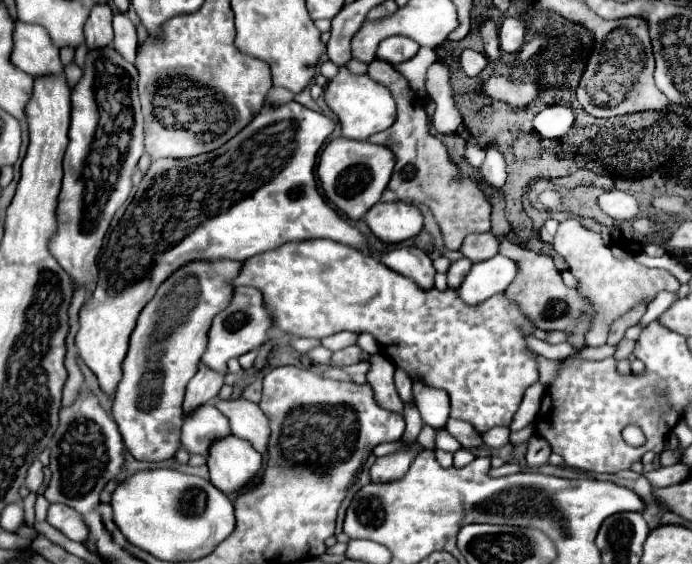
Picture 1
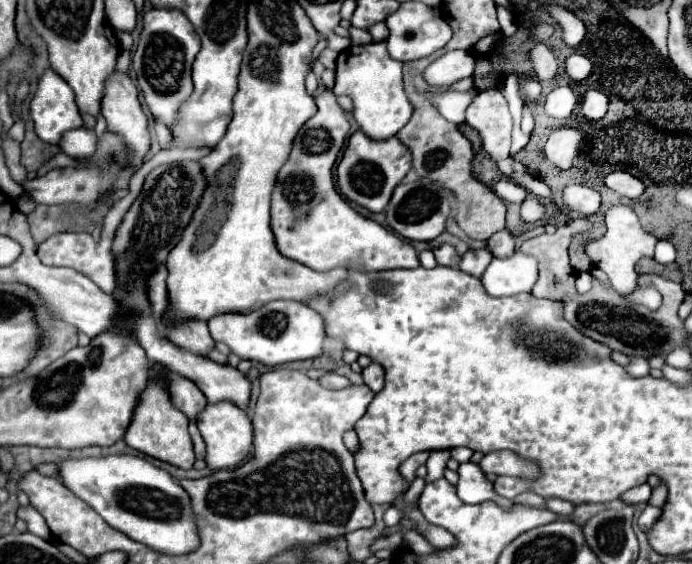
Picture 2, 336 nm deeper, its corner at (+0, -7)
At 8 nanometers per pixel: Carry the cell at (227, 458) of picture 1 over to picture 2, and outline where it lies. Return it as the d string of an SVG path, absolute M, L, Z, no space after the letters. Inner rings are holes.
M221 402L221 404L209 404L197 418L199 432L207 444L207 468L209 470L221 470L221 468L233 468L239 462L245 460L245 456L251 452L253 446L253 426L245 410L237 408L235 404Z

